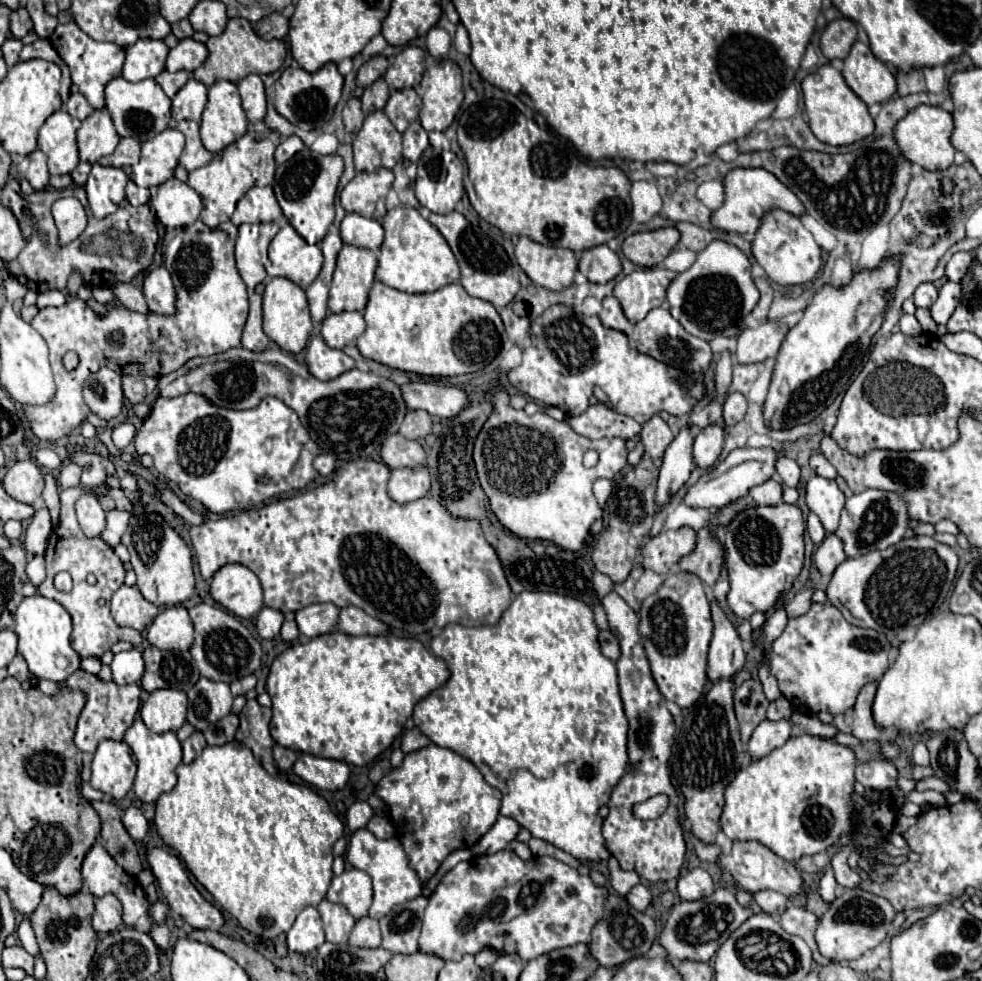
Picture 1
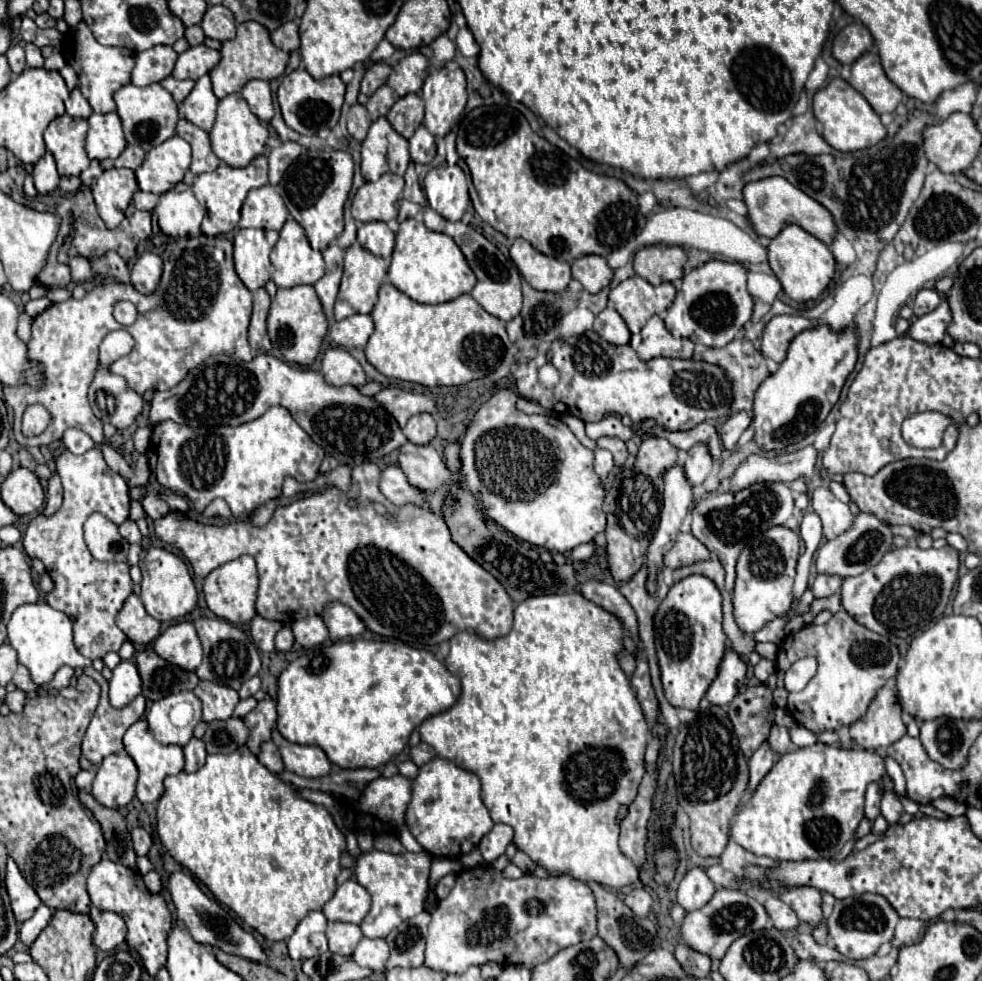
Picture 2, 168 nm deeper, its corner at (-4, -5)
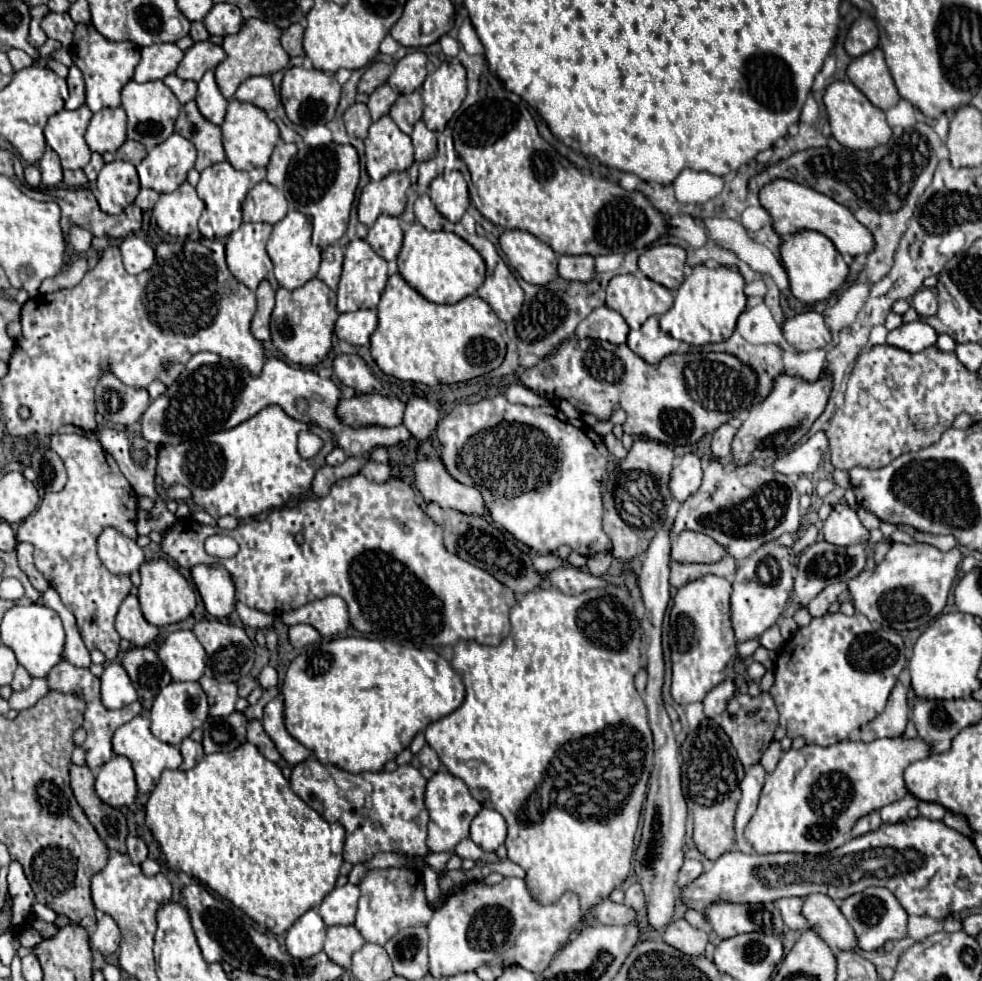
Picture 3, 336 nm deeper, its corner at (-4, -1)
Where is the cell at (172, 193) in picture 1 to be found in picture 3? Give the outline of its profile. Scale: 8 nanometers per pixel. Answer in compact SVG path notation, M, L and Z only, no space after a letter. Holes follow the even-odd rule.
M183 183L175 191L163 193L159 197L159 201L153 207L153 215L161 231L175 237L187 237L189 233L197 231L197 221L203 209L205 205L197 197L195 187Z

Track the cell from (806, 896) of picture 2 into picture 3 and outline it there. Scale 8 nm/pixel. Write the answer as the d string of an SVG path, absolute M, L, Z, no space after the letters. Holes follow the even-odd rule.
M813 893L811 897L803 897L803 915L815 933L823 937L823 941L835 951L851 951L857 947L855 933L839 907L831 897Z

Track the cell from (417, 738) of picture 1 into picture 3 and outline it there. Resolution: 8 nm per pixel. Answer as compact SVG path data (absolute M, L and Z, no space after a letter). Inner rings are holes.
M423 745L423 749L417 753L417 759L421 761L421 765L429 767L433 773L441 769L441 761L439 761L437 753L435 753L435 751L433 751L429 745Z

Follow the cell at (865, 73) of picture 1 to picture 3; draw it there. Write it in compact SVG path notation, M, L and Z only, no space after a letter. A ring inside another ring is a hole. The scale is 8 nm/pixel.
M879 47L853 59L847 67L847 77L875 107L883 111L891 109L901 99Z

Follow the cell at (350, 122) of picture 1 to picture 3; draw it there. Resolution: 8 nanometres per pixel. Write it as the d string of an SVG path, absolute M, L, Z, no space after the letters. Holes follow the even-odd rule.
M353 103L347 113L343 115L343 121L345 121L345 127L347 127L347 133L353 135L353 137L359 137L359 139L365 139L367 137L367 129L371 127L371 115L369 115L369 109L365 103Z

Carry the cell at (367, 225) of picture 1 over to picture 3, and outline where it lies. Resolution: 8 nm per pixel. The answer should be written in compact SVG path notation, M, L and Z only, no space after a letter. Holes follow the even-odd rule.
M381 215L369 227L369 233L367 233L365 239L377 255L391 261L391 259L397 259L397 253L401 249L401 241L403 241L403 231L399 227L397 217Z

